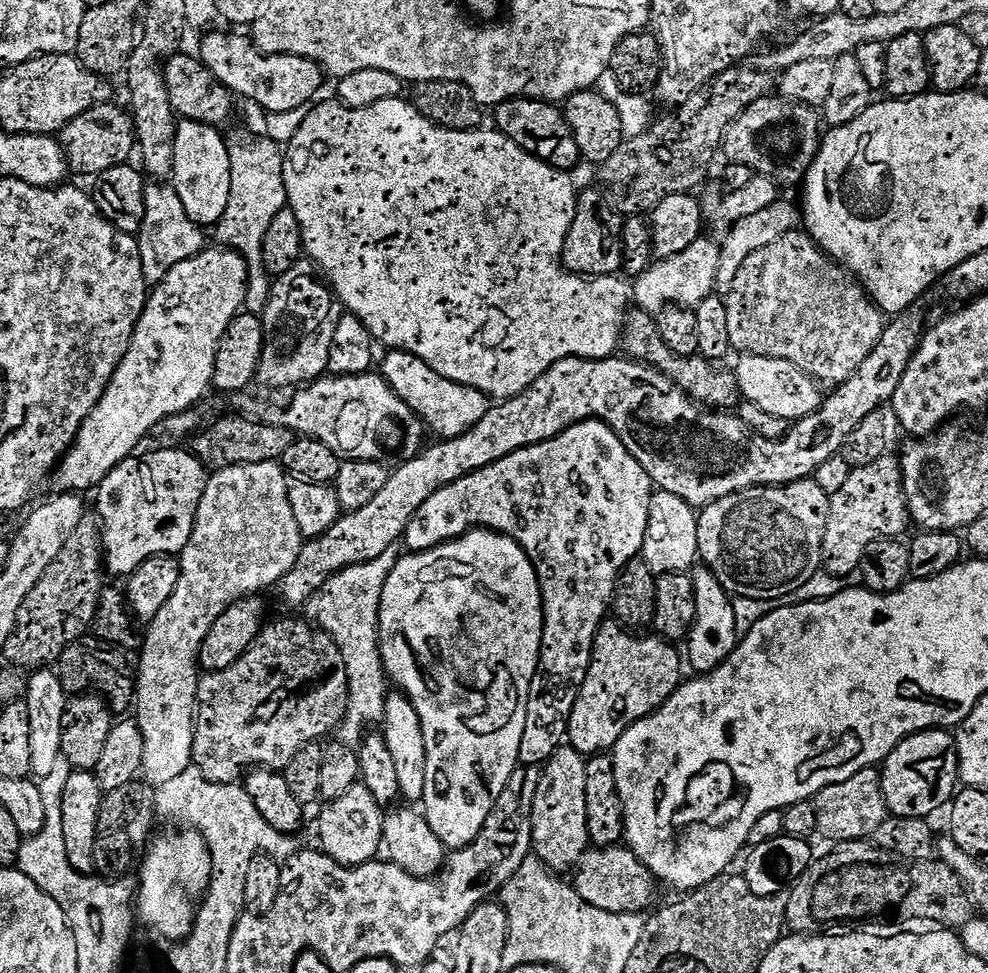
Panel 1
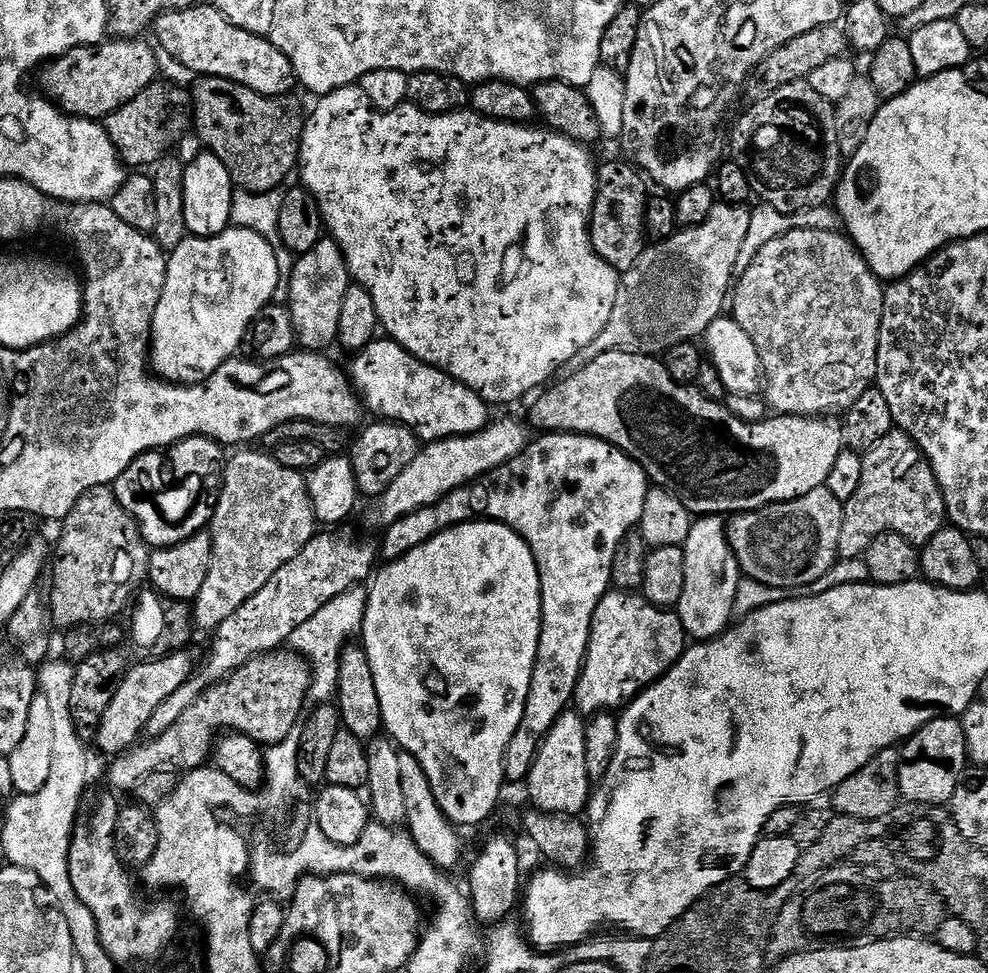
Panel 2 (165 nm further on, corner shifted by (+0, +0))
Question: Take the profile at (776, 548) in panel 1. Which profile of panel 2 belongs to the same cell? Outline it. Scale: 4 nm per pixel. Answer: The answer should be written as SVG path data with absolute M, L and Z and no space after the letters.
M828 487L815 488L810 494L802 494L790 502L769 504L757 512L738 512L727 521L729 546L737 558L741 573L749 580L757 580L766 586L796 588L815 582L834 566L840 555L838 534L842 534L844 501L834 498Z

